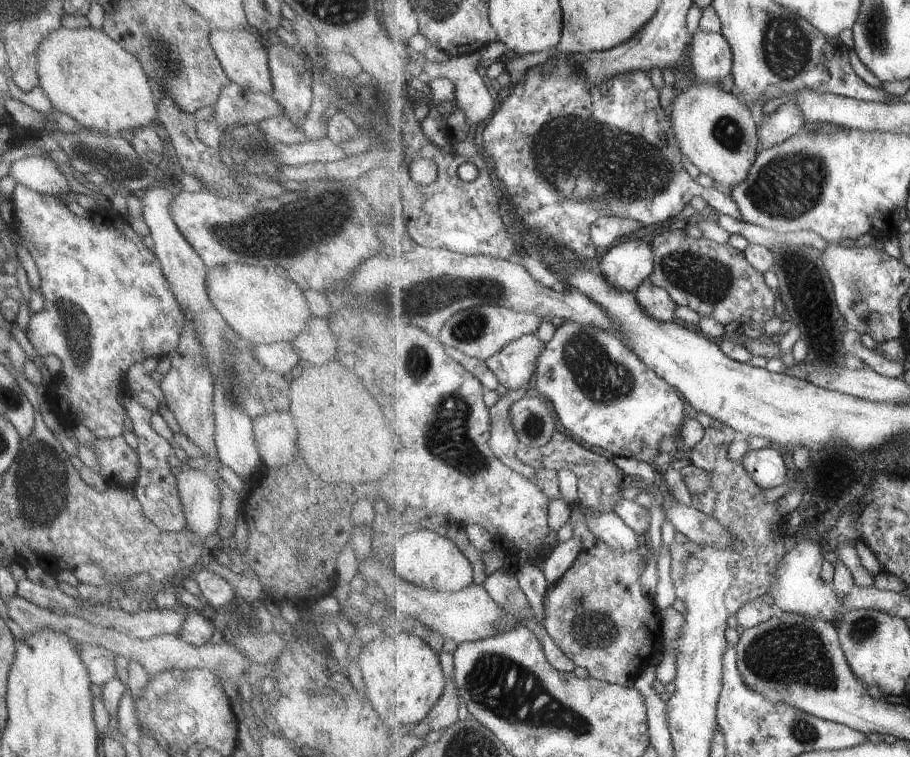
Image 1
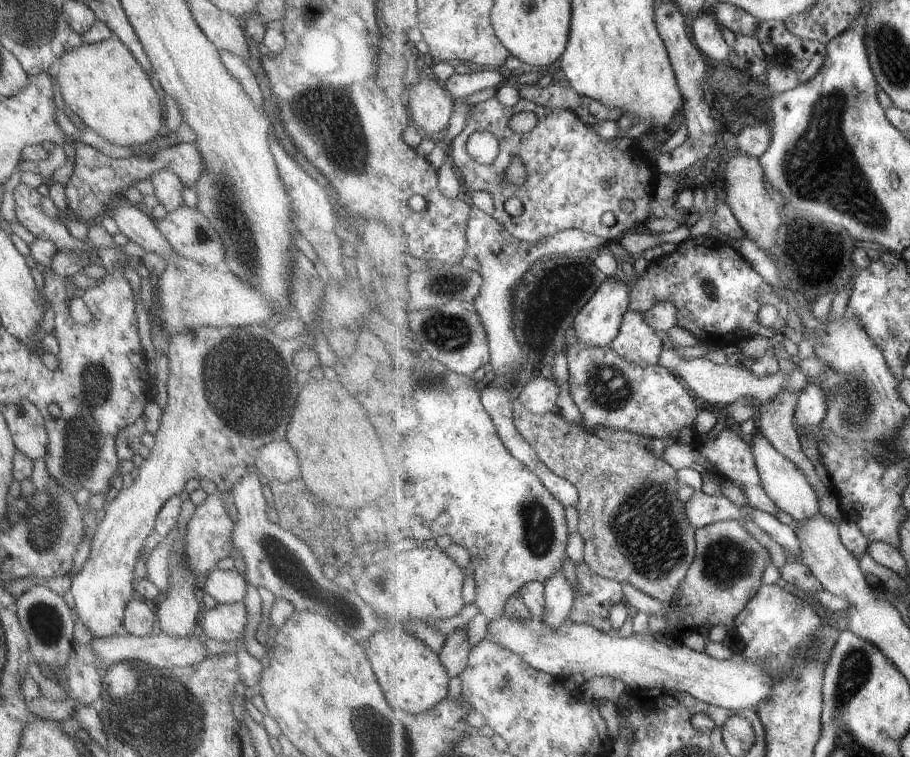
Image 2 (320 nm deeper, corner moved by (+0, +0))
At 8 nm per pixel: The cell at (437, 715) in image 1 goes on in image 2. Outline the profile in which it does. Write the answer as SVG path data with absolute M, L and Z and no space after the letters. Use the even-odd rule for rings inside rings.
M466 626L462 629L455 629L447 636L445 646L438 655L451 677L459 676L467 668L473 647L469 642Z

